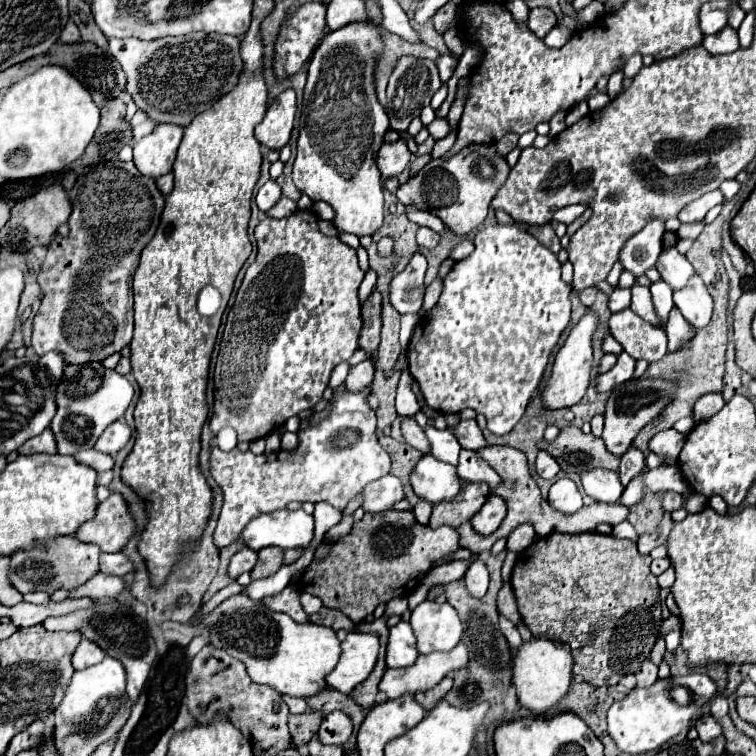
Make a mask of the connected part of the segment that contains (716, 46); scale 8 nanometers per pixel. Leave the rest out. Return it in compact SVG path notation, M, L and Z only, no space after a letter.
M727 27L719 33L713 33L713 35L707 35L703 39L703 47L713 53L713 55L723 55L723 53L733 53L739 49L739 41L737 41L737 31Z

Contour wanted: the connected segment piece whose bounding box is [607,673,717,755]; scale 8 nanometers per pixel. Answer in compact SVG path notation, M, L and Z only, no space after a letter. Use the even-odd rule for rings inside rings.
M689 673L681 677L659 679L651 689L635 687L623 701L615 701L607 711L607 731L617 743L617 747L625 753L639 755L647 751L661 749L669 739L679 733L687 733L699 717L703 717L703 707L717 695L717 683L705 673ZM667 681L673 681L667 685ZM673 685L683 685L693 693L693 701L687 707L681 707L669 695Z

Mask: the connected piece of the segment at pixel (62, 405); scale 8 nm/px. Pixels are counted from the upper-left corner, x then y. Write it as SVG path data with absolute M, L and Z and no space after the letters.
M101 363L67 365L63 381L57 389L57 415L51 421L51 431L57 439L61 455L75 455L81 449L95 445L97 437L117 419L121 419L133 401L131 383L115 369L105 369Z

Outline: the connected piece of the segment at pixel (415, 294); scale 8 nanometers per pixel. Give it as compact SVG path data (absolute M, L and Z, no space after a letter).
M415 251L409 265L391 281L391 303L401 315L419 315L425 293L424 278L427 259Z

